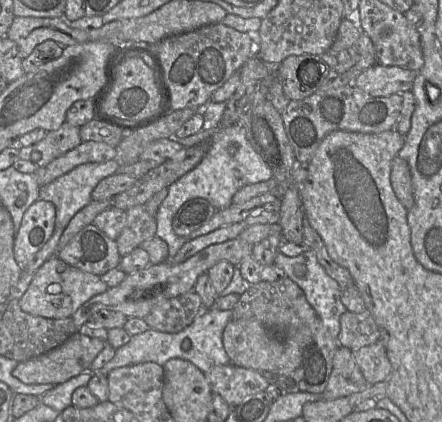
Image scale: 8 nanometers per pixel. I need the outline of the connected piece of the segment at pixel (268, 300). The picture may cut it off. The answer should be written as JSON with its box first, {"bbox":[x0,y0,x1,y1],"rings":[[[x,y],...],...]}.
{"bbox":[232,276,339,395],"rings":[[[285,276],[277,281],[260,281],[252,284],[240,295],[232,309],[232,319],[257,320],[274,336],[293,339],[301,346],[301,363],[294,371],[288,374],[263,372],[269,384],[276,384],[286,393],[307,392],[322,395],[328,384],[333,369],[333,357],[339,345],[295,282]]]}

